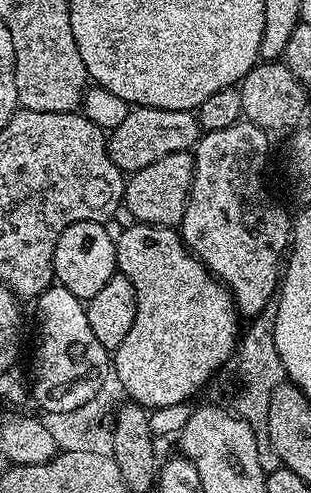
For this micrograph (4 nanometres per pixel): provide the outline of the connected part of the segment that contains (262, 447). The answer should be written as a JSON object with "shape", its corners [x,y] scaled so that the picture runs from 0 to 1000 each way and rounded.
{"shape":[[[852,629],[823,639],[801,663],[785,663],[781,675],[768,686],[768,708],[759,712],[759,732],[775,732],[775,783],[743,817],[746,830],[762,846],[794,860],[807,860],[807,876],[820,876],[820,892],[833,909],[833,941],[846,941],[855,957],[900,949],[904,935],[897,925],[871,909],[871,892],[859,876],[859,828],[871,828],[871,795],[916,767],[916,748],[897,730],[897,714],[884,706],[884,649],[881,631]]]}

